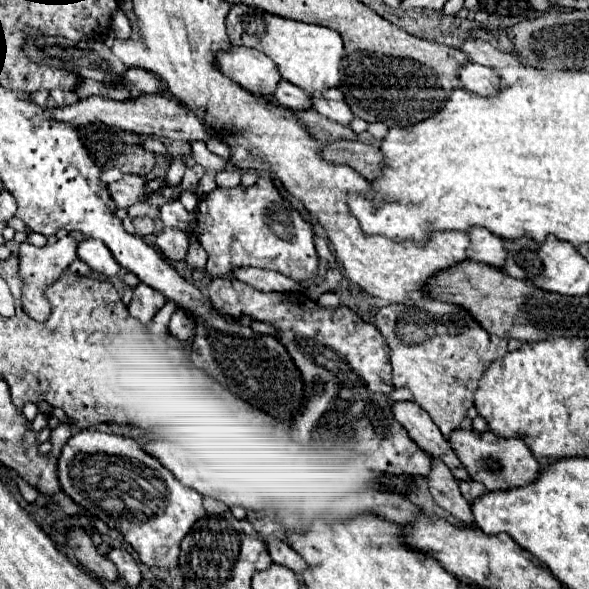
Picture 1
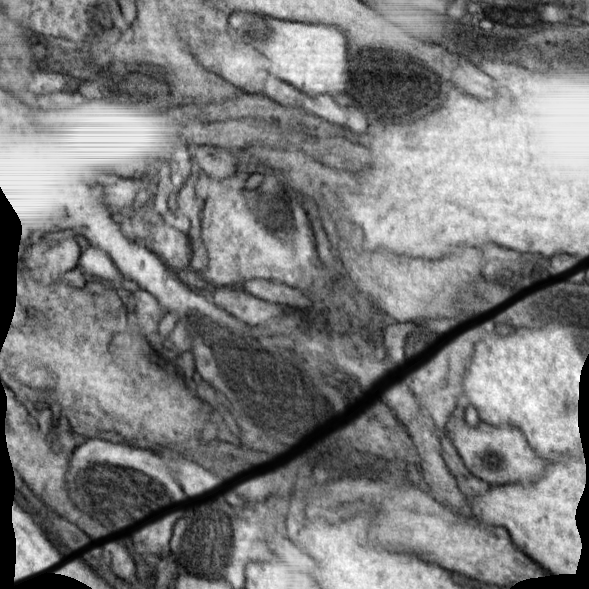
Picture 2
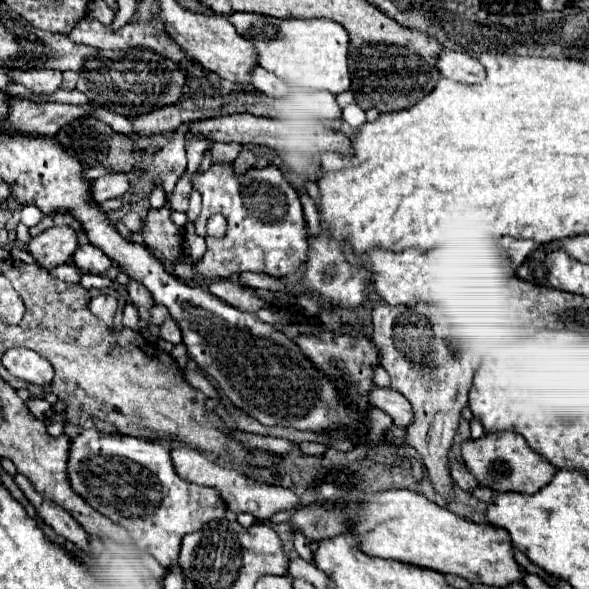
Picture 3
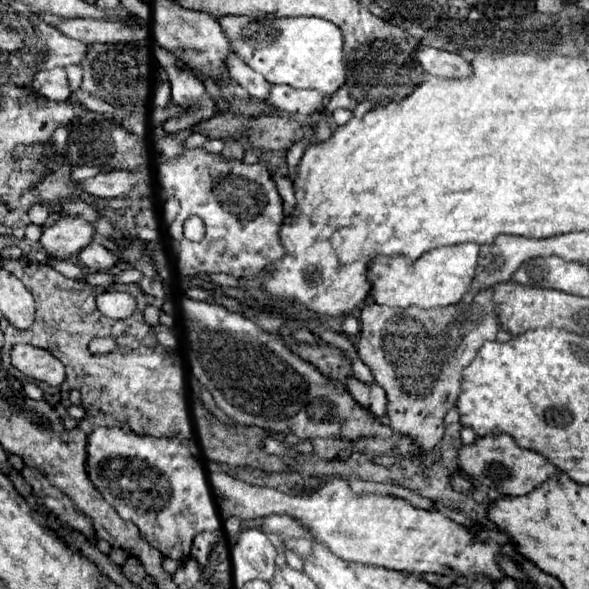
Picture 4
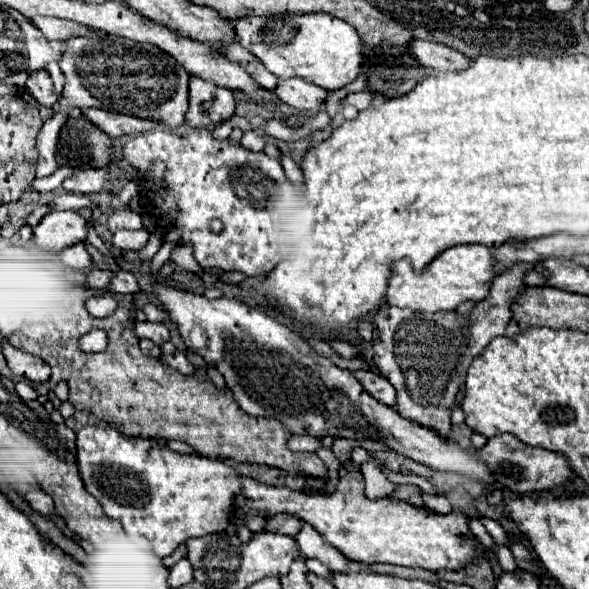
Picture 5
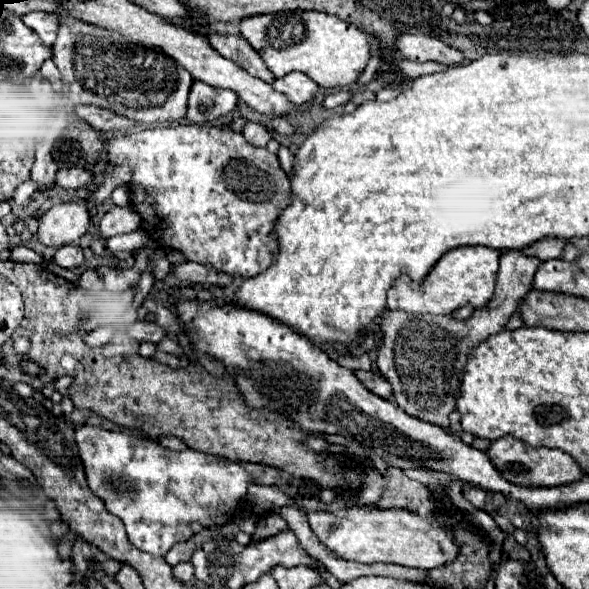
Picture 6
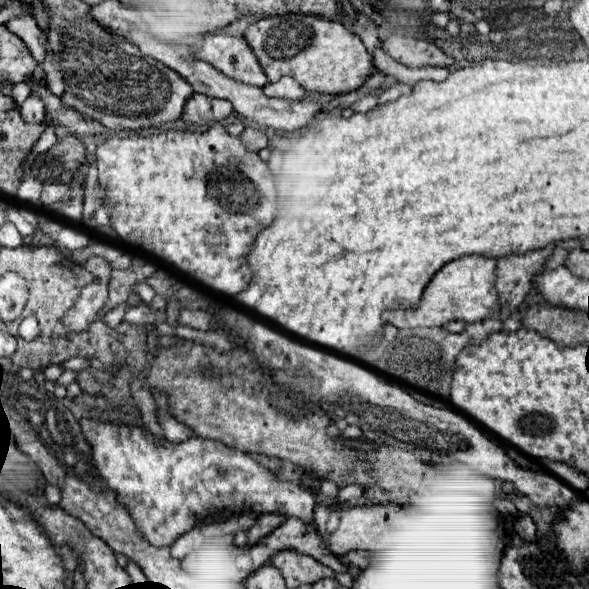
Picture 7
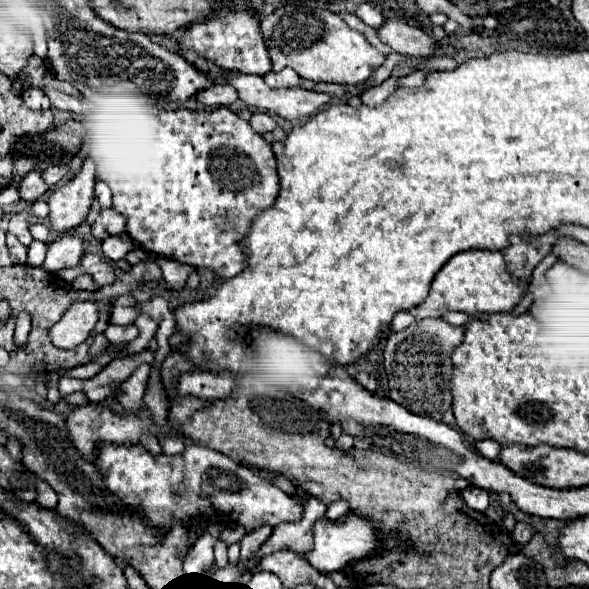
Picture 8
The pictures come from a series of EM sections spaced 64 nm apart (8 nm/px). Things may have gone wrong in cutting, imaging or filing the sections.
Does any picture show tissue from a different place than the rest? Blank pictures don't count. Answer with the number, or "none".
none

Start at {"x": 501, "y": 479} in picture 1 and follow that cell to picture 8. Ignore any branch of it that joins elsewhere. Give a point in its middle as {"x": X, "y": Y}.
{"x": 560, "y": 468}

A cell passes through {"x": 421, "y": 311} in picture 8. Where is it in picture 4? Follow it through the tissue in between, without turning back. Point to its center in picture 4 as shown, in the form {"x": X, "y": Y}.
{"x": 442, "y": 278}

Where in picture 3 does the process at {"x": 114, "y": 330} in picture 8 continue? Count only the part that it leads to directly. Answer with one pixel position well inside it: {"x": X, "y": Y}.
{"x": 170, "y": 331}

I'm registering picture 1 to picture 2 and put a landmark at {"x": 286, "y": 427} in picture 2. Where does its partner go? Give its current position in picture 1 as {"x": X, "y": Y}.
{"x": 276, "y": 409}

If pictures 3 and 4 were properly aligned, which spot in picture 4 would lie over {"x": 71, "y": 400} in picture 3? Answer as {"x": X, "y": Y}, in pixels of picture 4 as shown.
{"x": 84, "y": 399}

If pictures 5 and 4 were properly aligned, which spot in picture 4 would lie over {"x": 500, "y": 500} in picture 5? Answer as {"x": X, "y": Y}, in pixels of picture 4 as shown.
{"x": 493, "y": 501}

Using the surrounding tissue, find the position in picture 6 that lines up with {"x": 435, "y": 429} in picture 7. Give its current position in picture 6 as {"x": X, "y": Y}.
{"x": 428, "y": 442}

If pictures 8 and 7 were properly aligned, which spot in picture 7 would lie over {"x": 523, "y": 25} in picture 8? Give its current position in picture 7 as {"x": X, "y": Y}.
{"x": 519, "y": 32}

